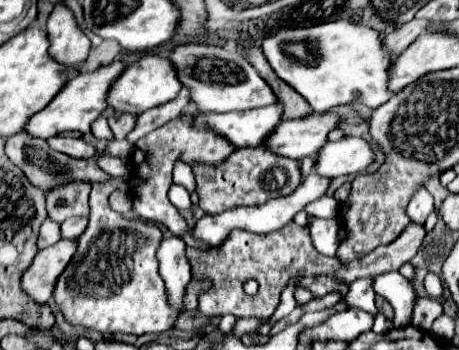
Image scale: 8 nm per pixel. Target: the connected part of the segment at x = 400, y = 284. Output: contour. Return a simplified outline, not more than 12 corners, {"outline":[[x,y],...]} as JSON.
{"outline":[[400,272],[374,278],[378,296],[394,308],[394,328],[412,320],[416,292]]}

